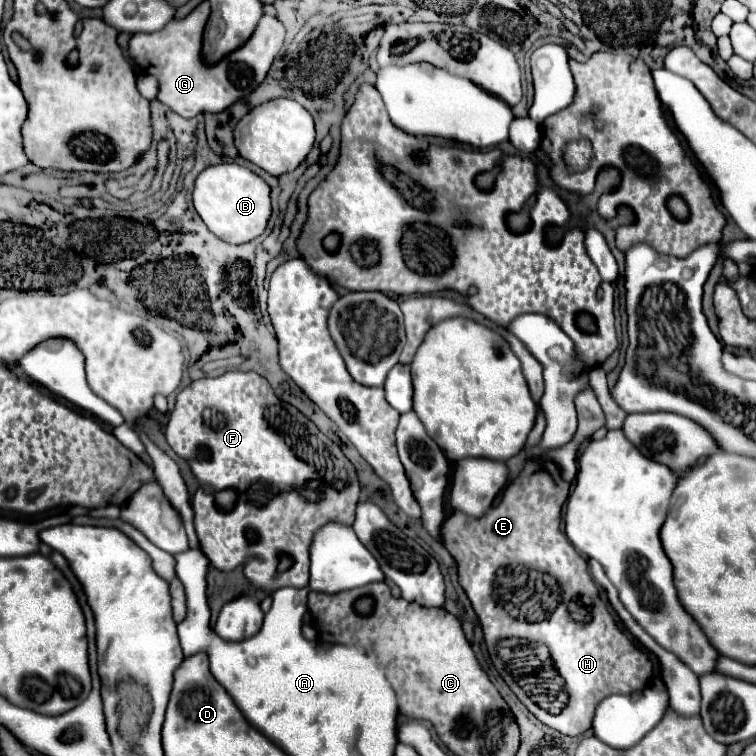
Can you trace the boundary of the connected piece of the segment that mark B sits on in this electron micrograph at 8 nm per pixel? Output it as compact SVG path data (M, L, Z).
M215 164L205 168L197 180L193 190L193 206L207 228L221 240L229 244L243 244L263 234L267 220L271 216L271 188L245 166L239 164Z

